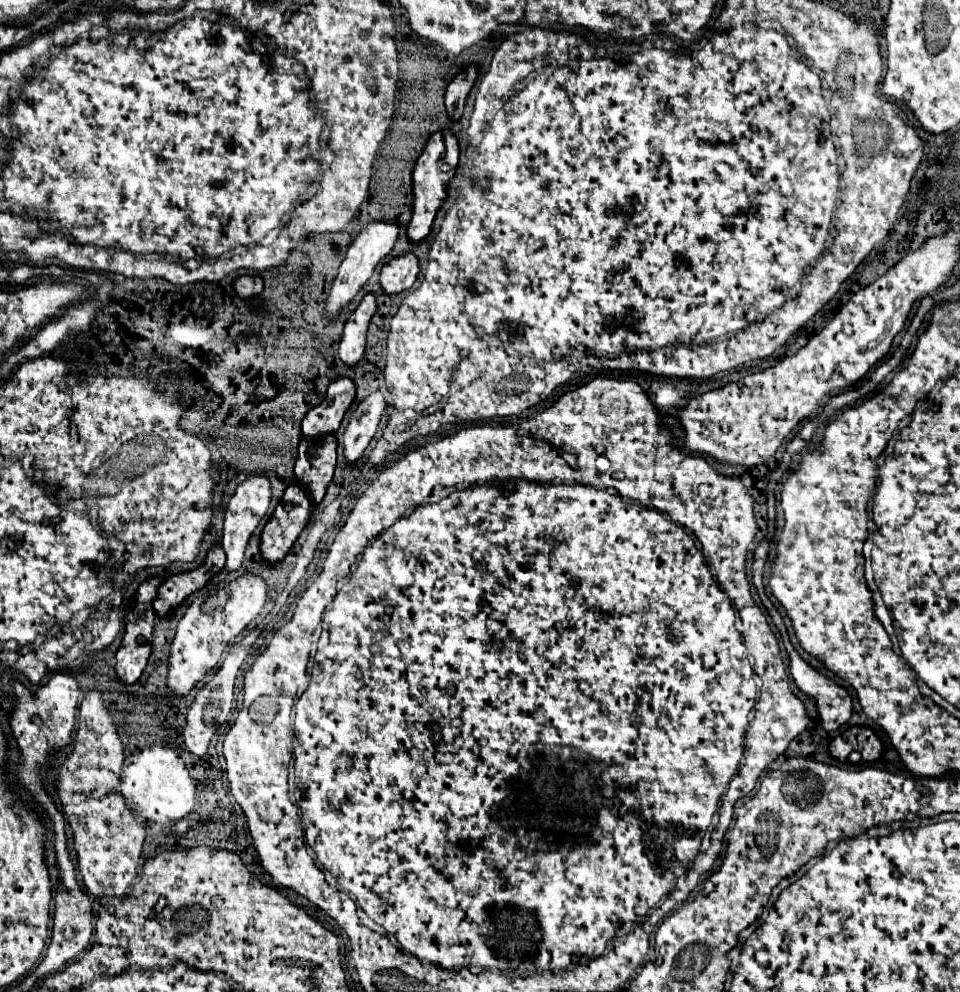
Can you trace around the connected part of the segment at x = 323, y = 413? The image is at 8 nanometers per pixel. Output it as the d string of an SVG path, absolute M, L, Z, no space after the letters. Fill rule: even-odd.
M338 378L330 384L322 404L312 408L302 420L302 436L310 440L322 440L328 434L334 434L344 418L344 412L354 400L354 382L348 378Z

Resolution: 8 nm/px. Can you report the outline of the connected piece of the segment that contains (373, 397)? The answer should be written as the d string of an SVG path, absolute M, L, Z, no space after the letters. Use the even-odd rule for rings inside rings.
M380 392L370 394L366 400L362 400L356 406L344 432L344 458L348 462L356 462L364 454L372 436L378 430L384 410L386 410L386 400Z

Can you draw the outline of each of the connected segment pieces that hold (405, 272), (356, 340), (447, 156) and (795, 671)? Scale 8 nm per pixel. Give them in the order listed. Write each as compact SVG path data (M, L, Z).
M404 254L398 258L392 258L384 264L380 272L380 286L382 294L400 294L414 286L418 278L418 258L414 254Z
M368 294L344 326L344 334L340 340L340 360L350 368L356 366L364 356L366 332L374 312L376 312L376 298Z
M448 130L432 134L414 168L414 202L412 202L412 220L408 224L410 244L420 244L428 238L436 212L442 208L448 196L448 186L456 174L456 166L458 166L458 140Z
M754 558L754 566L752 566L752 568L754 568L754 570L752 570L752 582L754 582L754 586L760 590L758 594L760 594L760 598L762 598L762 604L768 608L768 612L770 612L774 624L778 626L778 630L780 630L780 634L782 634L784 646L786 646L788 656L790 656L790 674L794 679L794 682L796 682L796 686L800 688L800 692L804 692L806 696L810 696L810 698L816 702L816 712L818 712L818 718L820 718L820 726L822 726L826 732L834 732L834 730L838 730L842 724L846 724L846 722L850 720L850 714L852 714L852 698L850 698L850 694L846 692L846 688L834 684L834 682L828 680L824 674L820 674L818 670L810 668L810 666L800 658L800 654L794 650L794 646L790 644L788 634L786 634L786 628L784 628L784 622L782 622L782 616L778 614L778 610L772 606L772 602L770 602L768 596L764 594L763 570L765 563L765 559Z

